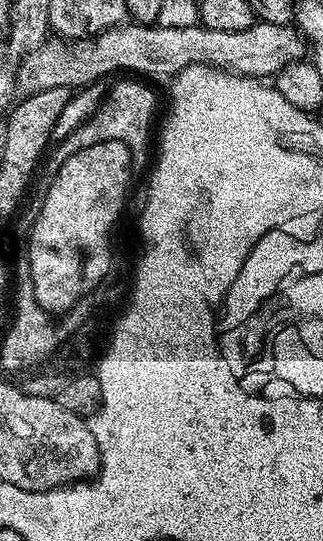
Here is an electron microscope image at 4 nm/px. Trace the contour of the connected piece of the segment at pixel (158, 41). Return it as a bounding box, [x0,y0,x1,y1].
[16,21,307,93]

